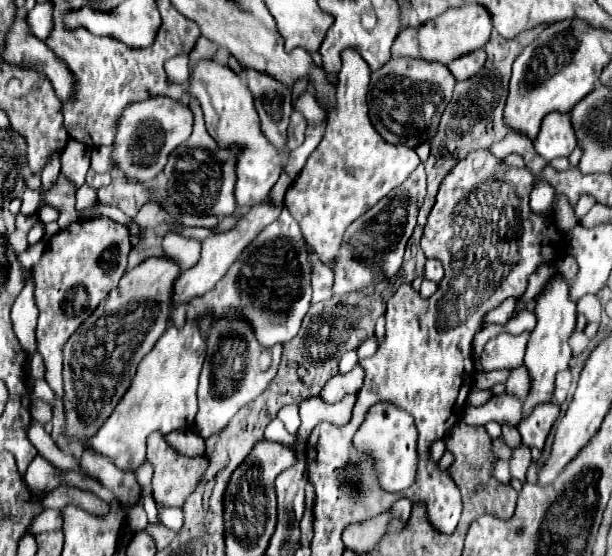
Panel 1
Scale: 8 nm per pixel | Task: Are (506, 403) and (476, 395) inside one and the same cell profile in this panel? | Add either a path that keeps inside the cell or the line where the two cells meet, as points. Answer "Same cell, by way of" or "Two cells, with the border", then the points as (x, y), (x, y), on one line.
Two cells, with the border (468, 405), (480, 406), (486, 404), (491, 398), (493, 398), (494, 395)

